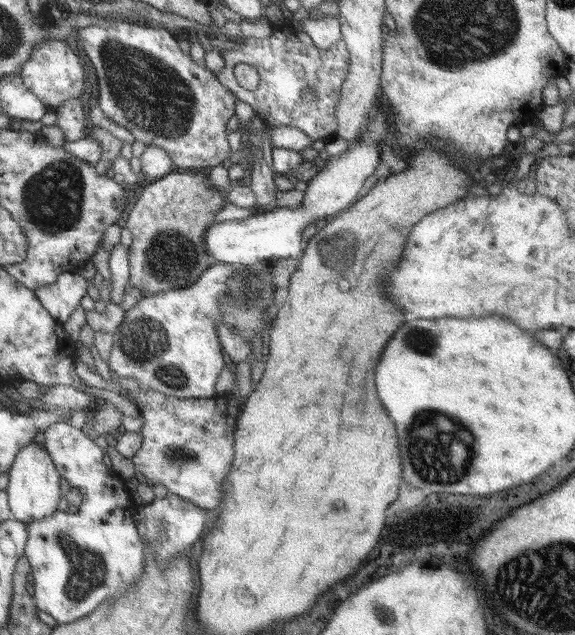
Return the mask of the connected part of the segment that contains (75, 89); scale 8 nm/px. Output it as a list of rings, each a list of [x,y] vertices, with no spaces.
[[[54,38],[39,42],[32,51],[32,57],[21,70],[24,85],[35,93],[50,109],[56,109],[70,98],[88,95],[86,79],[90,79],[90,67],[86,67],[86,55],[79,55],[78,42]]]

